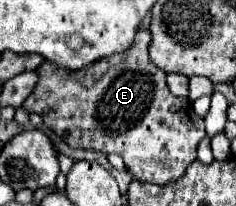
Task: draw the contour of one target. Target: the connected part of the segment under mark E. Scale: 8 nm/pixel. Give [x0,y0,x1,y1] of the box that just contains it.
[25,31,203,185]

